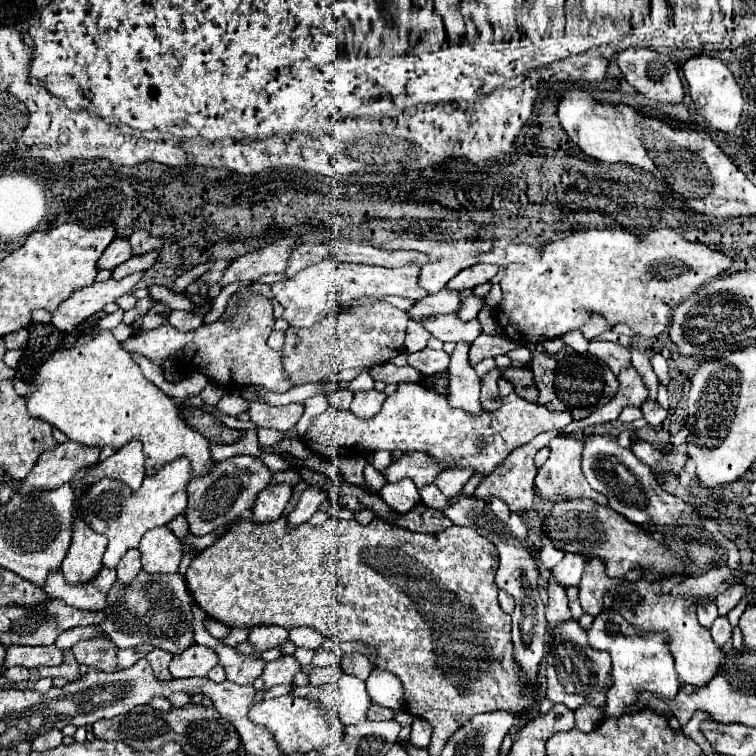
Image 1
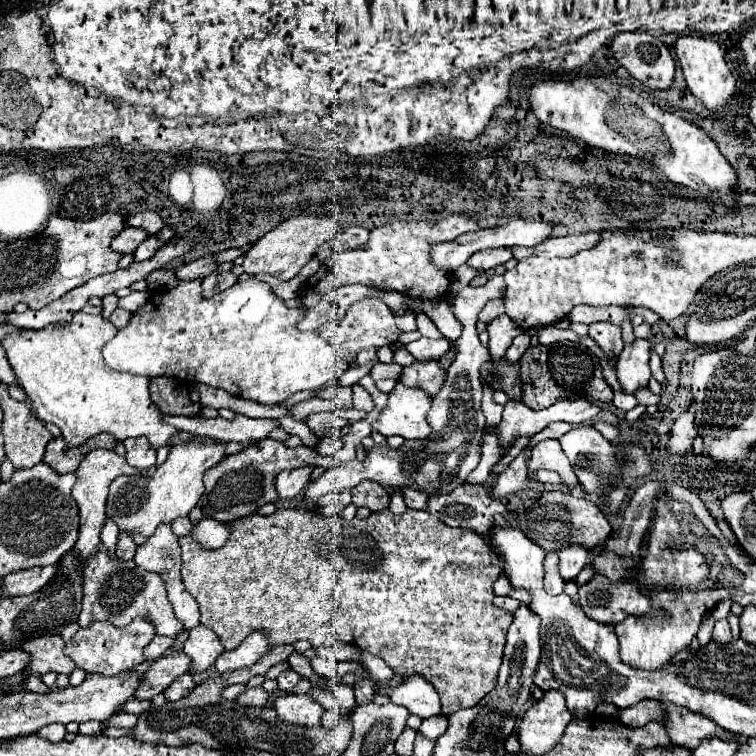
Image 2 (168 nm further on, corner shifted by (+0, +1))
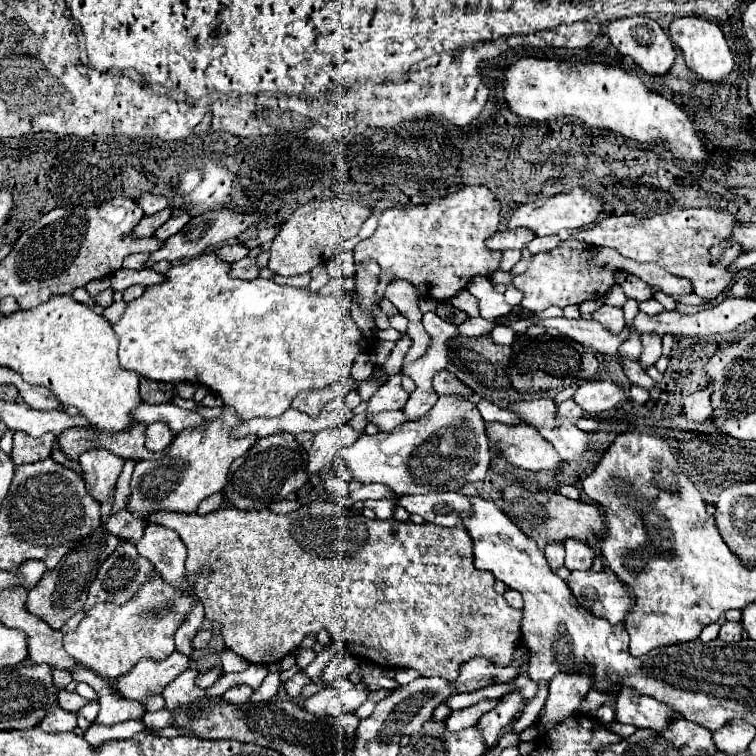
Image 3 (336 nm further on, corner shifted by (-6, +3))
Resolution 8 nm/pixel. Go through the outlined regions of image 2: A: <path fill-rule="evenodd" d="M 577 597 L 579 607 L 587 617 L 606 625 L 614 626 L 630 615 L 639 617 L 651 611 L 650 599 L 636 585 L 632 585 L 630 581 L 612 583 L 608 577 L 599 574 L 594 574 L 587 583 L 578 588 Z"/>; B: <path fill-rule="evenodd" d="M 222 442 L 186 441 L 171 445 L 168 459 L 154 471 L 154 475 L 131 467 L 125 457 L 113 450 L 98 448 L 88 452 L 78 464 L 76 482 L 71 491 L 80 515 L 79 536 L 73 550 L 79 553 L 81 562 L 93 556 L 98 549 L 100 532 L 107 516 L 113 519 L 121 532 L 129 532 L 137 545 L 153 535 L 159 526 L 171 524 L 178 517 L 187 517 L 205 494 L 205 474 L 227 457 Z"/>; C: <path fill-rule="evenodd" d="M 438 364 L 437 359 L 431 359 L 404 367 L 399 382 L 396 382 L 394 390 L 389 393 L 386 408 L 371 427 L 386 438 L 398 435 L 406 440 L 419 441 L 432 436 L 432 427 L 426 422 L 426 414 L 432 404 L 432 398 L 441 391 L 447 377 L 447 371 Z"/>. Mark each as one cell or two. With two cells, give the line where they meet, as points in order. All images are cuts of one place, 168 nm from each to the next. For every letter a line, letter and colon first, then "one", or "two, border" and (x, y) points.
A: one
B: two, border (146, 474), (122, 473), (108, 486), (105, 505), (107, 515)
C: two, border (399, 382), (406, 386), (417, 387), (432, 397)

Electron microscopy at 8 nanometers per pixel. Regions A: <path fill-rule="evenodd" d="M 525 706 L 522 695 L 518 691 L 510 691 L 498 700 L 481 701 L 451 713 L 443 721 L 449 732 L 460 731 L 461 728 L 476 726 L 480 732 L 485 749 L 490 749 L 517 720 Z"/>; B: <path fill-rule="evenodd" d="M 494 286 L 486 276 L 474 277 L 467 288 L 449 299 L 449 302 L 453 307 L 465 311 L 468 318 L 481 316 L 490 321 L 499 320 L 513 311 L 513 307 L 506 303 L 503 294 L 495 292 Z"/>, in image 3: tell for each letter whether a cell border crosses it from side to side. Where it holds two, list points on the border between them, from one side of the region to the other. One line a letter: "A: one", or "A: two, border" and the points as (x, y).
A: two, border (497, 700), (486, 711), (475, 724)
B: two, border (467, 287), (467, 290), (477, 302), (480, 315)

